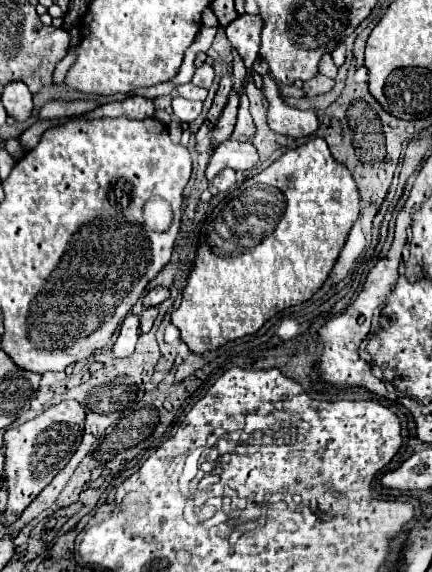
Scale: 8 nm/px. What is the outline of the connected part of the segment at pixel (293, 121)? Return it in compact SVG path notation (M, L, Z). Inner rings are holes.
M269 74L263 76L263 84L263 94L269 102L267 124L275 134L299 140L317 132L319 120L311 110L297 110L283 104L283 100L277 96L277 84Z

